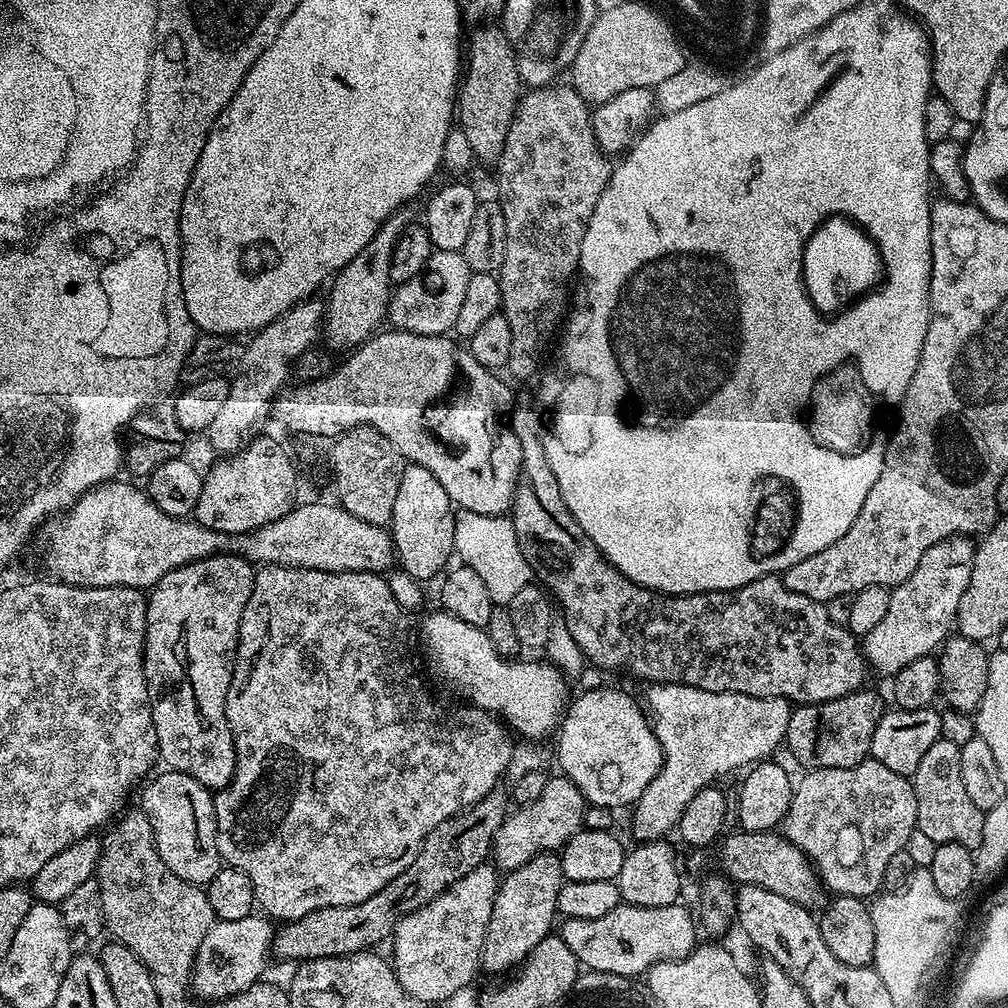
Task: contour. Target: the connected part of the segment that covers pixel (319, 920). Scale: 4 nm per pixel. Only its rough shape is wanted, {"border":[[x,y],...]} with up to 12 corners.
{"border":[[497,786],[434,826],[398,878],[275,929],[271,955],[375,949],[406,914],[489,859]]}

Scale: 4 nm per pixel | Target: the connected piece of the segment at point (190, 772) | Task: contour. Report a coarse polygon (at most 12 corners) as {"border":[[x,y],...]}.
{"border":[[225,554],[147,593],[159,759],[236,773],[224,713],[254,568]]}

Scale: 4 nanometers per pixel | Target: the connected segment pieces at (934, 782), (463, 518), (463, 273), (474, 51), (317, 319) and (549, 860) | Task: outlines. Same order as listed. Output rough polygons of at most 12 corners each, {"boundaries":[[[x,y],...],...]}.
{"boundaries":[[[939,739],[910,778],[916,827],[975,850],[984,812],[966,794],[960,746]],[[461,511],[454,552],[493,605],[533,583],[511,519]],[[433,251],[393,291],[391,327],[451,333],[472,274],[463,252]],[[501,27],[475,29],[456,118],[478,162],[495,165],[522,95]],[[309,298],[249,339],[206,433],[216,454],[263,429],[293,362],[321,339]],[[556,852],[501,879],[481,969],[518,968],[558,920]]]}

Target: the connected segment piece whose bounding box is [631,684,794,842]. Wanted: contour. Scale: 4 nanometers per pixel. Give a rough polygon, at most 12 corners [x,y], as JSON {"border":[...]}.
{"border":[[653,684],[664,764],[631,809],[667,837],[698,790],[785,743],[782,698]]}

